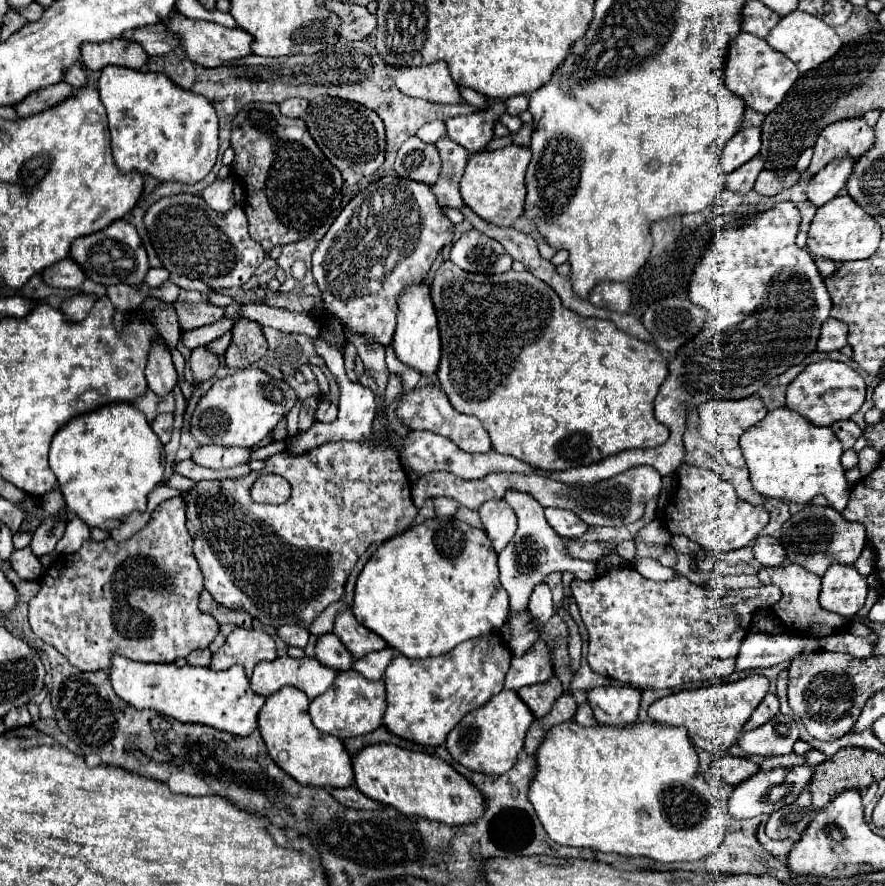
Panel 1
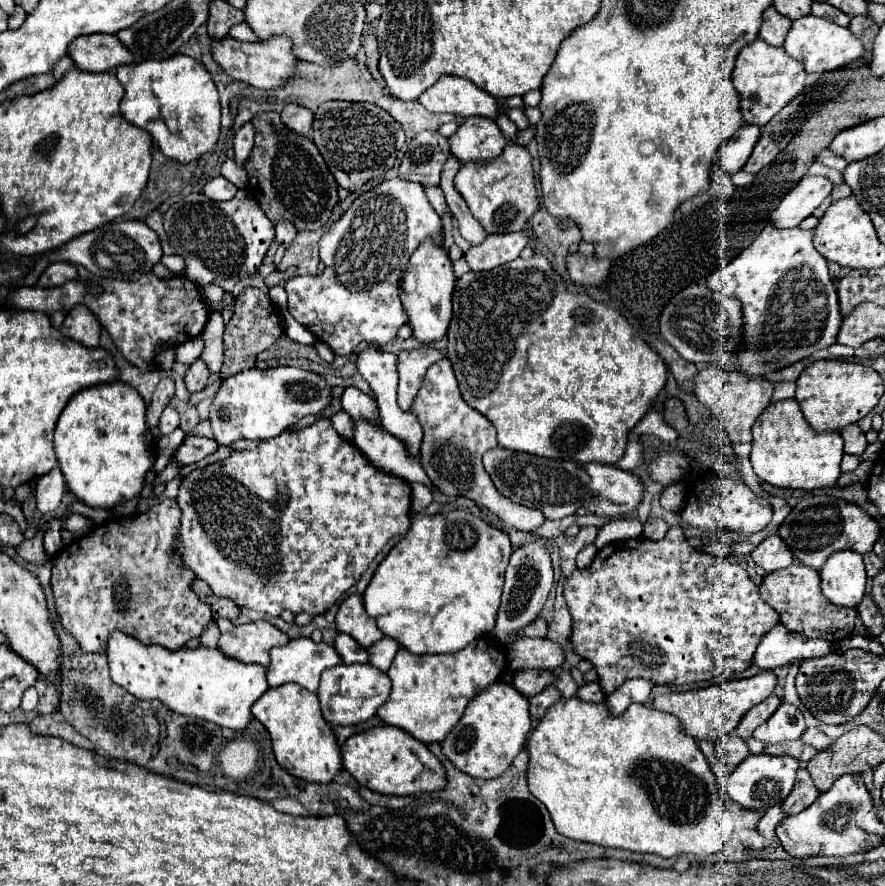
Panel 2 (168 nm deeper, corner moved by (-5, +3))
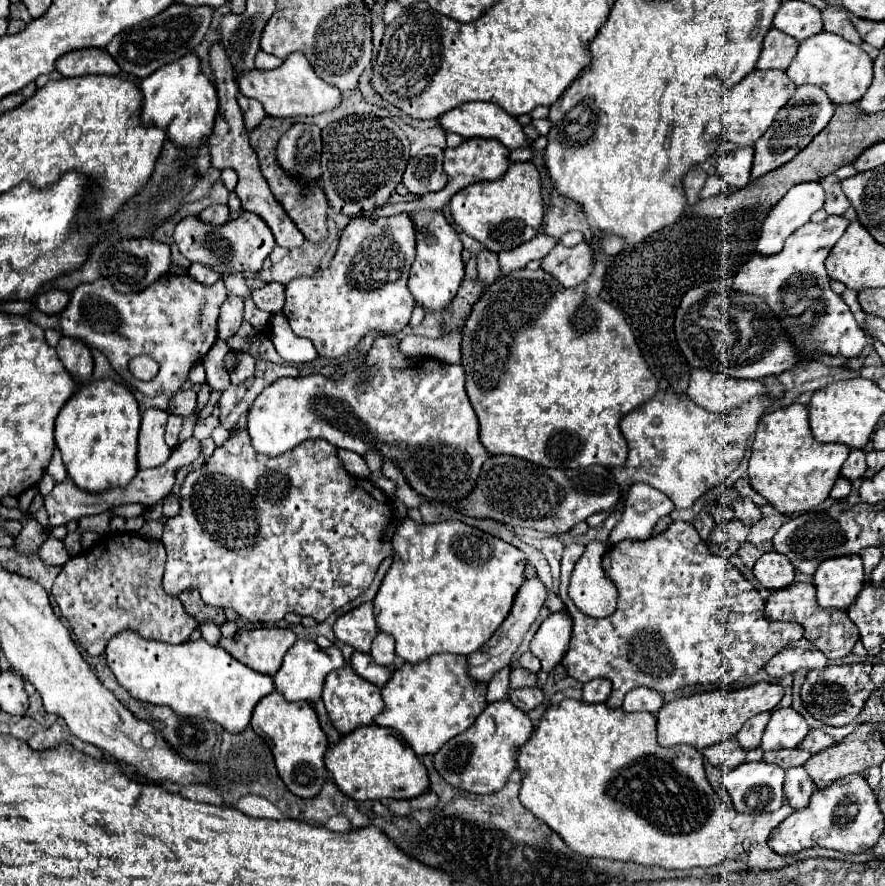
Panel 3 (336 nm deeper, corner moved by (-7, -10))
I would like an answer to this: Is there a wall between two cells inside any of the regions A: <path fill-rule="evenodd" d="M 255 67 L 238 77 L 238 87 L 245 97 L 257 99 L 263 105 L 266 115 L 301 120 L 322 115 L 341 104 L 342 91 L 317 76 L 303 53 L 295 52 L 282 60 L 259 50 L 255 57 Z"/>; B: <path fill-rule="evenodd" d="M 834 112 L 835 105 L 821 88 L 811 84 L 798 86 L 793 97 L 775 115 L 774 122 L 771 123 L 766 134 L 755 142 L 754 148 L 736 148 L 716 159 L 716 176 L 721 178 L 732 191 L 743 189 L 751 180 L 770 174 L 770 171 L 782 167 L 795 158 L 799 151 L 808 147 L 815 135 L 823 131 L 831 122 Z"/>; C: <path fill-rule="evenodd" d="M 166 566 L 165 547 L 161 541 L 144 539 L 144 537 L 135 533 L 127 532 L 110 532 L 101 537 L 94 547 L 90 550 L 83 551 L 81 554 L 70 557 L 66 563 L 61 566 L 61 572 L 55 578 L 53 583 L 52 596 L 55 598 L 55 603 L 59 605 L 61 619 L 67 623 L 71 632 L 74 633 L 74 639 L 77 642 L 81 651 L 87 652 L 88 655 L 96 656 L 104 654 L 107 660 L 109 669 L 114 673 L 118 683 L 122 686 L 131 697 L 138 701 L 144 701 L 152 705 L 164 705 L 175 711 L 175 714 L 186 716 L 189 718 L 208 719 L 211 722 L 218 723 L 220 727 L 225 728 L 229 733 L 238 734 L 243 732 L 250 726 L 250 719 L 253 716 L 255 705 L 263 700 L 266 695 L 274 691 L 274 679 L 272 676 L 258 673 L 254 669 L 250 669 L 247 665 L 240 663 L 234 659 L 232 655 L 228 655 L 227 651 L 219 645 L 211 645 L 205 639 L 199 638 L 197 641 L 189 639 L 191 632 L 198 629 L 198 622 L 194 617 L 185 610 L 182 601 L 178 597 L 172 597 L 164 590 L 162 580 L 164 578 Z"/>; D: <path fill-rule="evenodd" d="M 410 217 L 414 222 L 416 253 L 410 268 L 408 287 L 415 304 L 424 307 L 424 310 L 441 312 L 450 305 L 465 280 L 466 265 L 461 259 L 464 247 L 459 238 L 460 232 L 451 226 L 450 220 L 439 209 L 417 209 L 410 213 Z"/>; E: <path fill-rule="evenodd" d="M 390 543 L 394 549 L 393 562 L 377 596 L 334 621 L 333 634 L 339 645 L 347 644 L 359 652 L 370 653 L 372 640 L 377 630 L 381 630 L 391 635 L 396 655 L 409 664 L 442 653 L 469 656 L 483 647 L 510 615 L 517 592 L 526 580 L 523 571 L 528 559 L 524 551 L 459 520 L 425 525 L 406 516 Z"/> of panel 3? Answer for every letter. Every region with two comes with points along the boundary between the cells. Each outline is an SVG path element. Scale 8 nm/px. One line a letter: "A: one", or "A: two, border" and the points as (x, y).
A: two, border (283, 60), (280, 65), (272, 69), (261, 70), (256, 68)
B: two, border (754, 148), (750, 171), (751, 179)
C: two, border (189, 640), (179, 643), (154, 640), (127, 627), (106, 643), (104, 653)
D: one
E: two, border (372, 601), (374, 621), (378, 629)

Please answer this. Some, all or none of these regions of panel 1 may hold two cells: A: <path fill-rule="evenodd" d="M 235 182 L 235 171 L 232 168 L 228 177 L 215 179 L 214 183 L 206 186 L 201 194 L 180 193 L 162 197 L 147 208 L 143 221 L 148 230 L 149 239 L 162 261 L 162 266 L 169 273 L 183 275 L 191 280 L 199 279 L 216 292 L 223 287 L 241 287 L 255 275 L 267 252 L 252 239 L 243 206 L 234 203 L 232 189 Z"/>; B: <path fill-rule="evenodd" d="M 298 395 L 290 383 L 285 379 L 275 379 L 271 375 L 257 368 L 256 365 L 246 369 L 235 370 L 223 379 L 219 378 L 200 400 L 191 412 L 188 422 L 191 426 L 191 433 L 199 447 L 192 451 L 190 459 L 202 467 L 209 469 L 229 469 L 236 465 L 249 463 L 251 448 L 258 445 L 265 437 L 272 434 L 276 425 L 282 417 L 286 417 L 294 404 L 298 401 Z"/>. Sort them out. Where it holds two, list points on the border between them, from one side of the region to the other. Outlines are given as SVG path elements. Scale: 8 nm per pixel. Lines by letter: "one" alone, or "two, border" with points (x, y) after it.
A: two, border (201, 194), (202, 198), (219, 212), (226, 212), (235, 204)
B: two, border (199, 445), (215, 443), (247, 447), (250, 450)

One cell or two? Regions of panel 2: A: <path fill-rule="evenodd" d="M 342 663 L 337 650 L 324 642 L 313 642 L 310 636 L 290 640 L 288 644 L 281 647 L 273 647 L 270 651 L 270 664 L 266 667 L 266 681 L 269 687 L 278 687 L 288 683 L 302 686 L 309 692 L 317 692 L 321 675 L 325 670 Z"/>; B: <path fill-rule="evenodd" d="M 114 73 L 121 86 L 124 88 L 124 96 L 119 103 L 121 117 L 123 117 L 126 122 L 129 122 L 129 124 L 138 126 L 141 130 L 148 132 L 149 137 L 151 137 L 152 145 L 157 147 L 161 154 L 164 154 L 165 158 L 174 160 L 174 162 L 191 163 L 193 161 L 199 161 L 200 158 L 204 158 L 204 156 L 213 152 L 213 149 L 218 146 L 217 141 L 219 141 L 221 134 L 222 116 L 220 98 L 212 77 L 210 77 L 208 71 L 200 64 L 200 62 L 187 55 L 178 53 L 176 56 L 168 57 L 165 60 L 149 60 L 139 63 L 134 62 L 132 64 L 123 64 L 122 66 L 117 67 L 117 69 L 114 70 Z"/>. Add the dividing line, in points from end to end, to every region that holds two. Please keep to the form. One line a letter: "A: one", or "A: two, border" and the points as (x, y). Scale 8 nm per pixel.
A: one
B: one

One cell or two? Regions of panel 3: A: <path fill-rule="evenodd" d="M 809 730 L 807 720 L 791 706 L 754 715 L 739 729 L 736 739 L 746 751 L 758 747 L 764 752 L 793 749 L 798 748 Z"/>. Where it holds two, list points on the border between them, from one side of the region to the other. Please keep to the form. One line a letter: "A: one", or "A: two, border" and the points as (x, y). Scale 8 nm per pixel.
A: two, border (771, 712), (761, 736), (760, 746)

